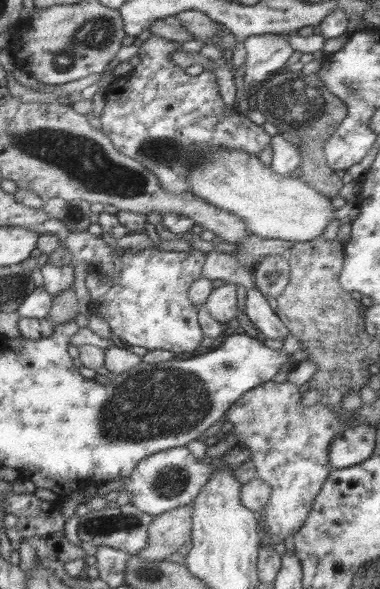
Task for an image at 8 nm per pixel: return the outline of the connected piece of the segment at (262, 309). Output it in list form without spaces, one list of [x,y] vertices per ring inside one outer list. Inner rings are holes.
[[[256,288],[247,290],[245,305],[245,313],[260,330],[263,339],[285,340],[289,333],[288,327],[282,322],[276,311],[270,307],[266,296],[260,290]]]

